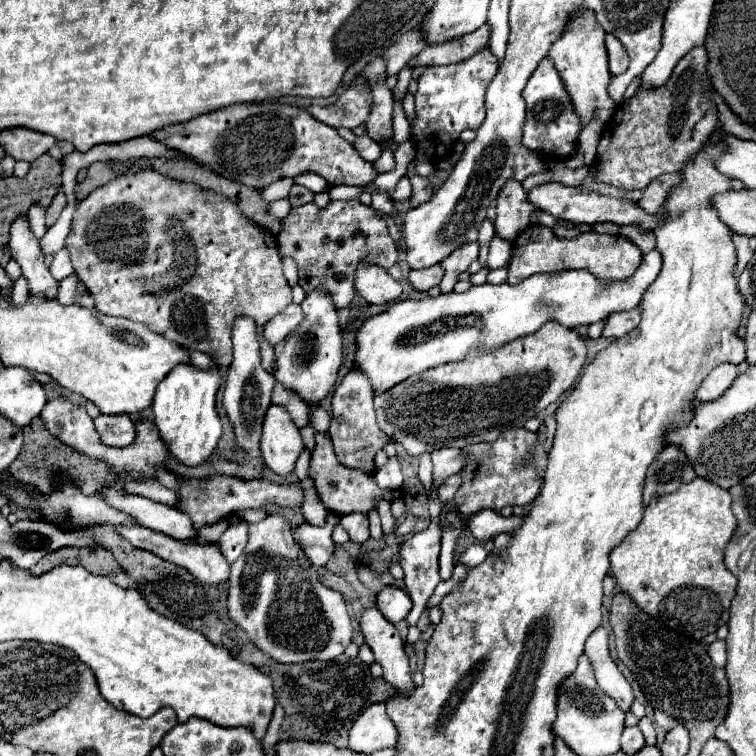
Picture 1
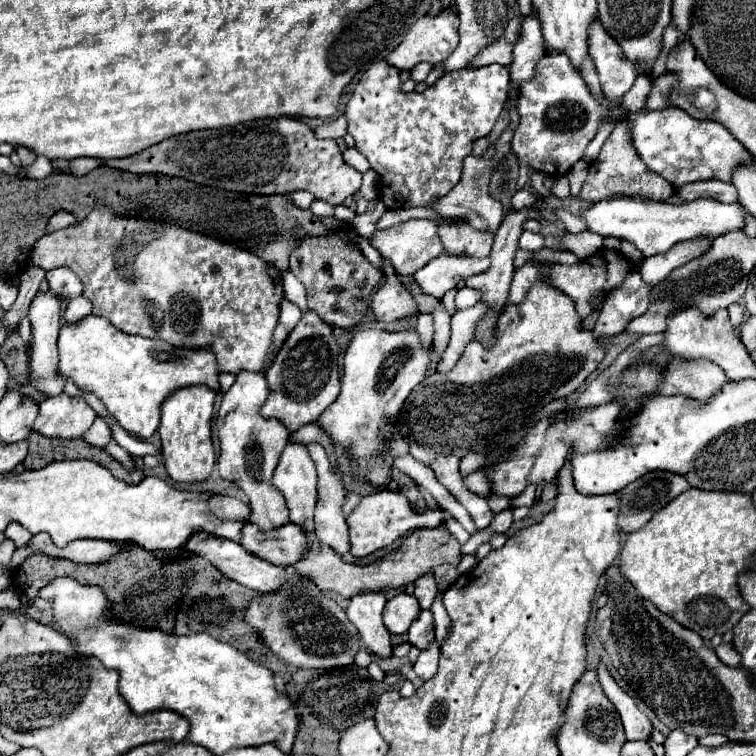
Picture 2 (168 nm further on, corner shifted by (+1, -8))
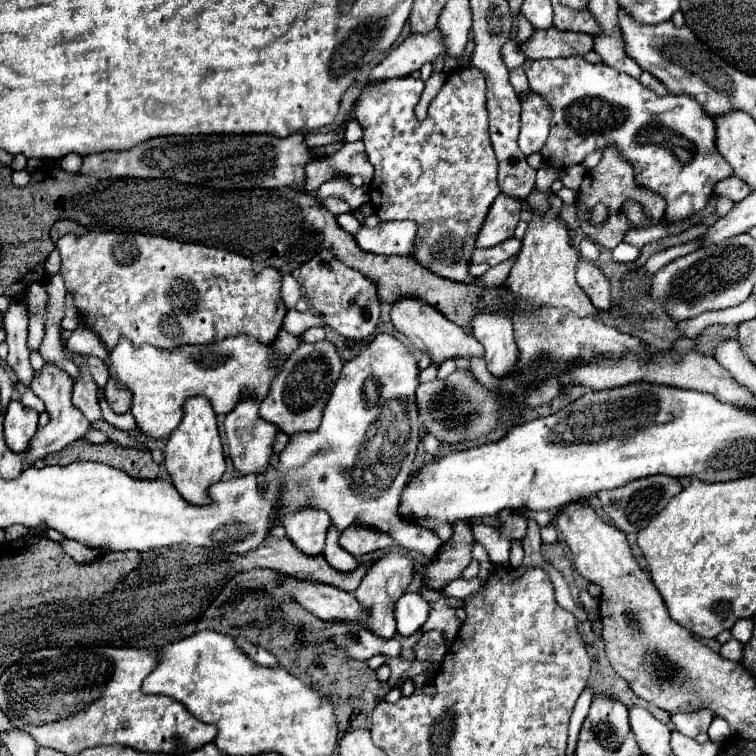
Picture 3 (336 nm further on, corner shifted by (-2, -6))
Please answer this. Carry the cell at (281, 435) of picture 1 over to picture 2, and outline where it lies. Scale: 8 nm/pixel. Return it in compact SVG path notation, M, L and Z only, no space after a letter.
M286 444L280 462L274 470L274 486L282 492L286 506L290 510L290 522L300 526L304 532L314 532L314 506L318 500L318 474L308 456L308 448L300 444Z

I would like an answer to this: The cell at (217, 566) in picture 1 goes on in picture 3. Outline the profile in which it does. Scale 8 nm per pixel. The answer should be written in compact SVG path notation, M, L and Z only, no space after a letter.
M63 540L63 542L61 542L61 548L63 548L75 562L79 562L79 564L95 562L95 560L101 556L101 552L91 550L91 548L87 548L87 546L79 546L77 542L71 542L71 540Z

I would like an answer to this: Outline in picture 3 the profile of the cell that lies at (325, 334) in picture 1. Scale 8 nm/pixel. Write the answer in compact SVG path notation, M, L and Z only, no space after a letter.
M321 340L315 344L301 342L291 356L285 360L281 370L275 374L271 388L267 396L261 402L259 416L283 430L285 434L297 434L297 432L311 432L319 426L323 410L327 406L327 400L331 396L333 386L339 380L341 374L341 358L339 350L333 342Z

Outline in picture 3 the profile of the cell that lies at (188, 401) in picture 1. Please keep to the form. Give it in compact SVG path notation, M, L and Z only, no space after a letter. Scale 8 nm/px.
M191 396L183 404L183 418L171 432L165 448L165 468L177 492L191 504L207 504L207 488L221 480L225 472L223 444L217 432L217 414L203 396Z

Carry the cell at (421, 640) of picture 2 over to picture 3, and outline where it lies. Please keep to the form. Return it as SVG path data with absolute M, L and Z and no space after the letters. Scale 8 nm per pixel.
M429 630L421 636L419 644L415 646L415 658L423 662L441 662L447 652L447 646L443 646L443 636L439 630Z

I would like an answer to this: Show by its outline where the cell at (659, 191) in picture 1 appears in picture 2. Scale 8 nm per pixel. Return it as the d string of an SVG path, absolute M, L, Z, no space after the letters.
M706 180L706 182L692 182L682 186L676 192L678 200L690 202L690 200L698 200L698 198L712 198L718 202L738 202L738 192L730 182L720 182L720 180Z

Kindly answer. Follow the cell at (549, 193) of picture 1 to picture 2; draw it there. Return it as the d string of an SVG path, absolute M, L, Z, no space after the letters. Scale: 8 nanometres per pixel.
M606 198L598 204L592 204L582 212L582 218L588 222L590 232L598 232L600 236L614 236L620 240L628 240L636 244L636 248L644 256L662 254L672 248L676 242L690 240L696 236L716 238L720 234L742 230L742 206L740 204L722 204L710 198L700 198L694 202L684 204L670 204L670 202L654 202L648 198Z

